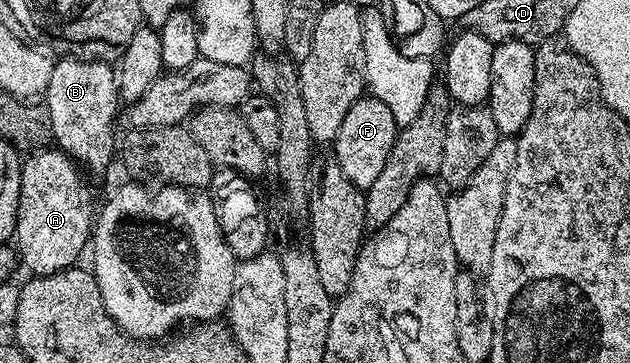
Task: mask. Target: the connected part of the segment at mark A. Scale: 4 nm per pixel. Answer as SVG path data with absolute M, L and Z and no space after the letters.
M57 147L39 149L22 161L20 175L20 199L18 200L18 228L16 230L16 252L23 266L27 265L31 274L43 277L56 271L73 269L79 264L78 256L87 252L92 241L92 230L96 220L94 197L81 177L79 166L68 154Z

